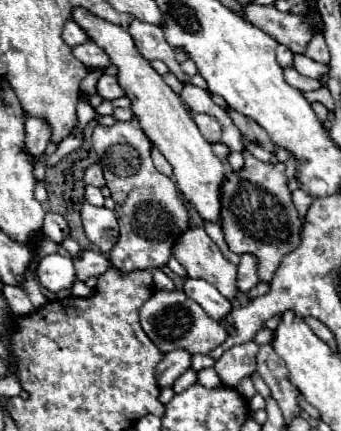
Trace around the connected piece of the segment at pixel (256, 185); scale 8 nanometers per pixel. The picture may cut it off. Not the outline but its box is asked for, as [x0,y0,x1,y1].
[221,152,301,282]

